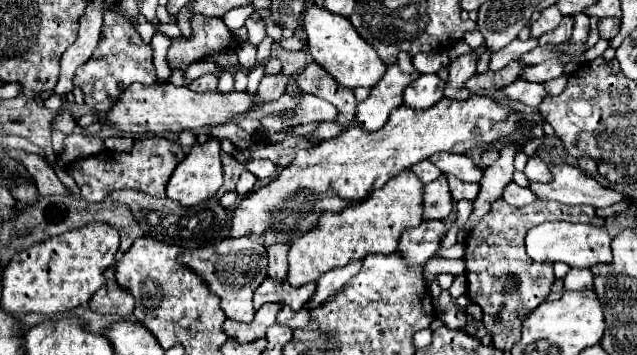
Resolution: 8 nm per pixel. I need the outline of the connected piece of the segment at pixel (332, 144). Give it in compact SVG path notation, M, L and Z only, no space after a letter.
M471 96L469 100L443 98L435 106L427 108L423 112L411 110L407 106L399 106L397 110L391 112L389 122L377 132L365 134L365 130L361 130L359 126L351 126L345 132L337 134L335 138L323 140L323 142L315 144L313 148L299 150L295 154L295 158L291 160L291 164L287 168L279 170L279 174L269 184L253 190L249 196L245 196L237 204L237 208L233 210L229 236L231 238L251 236L253 240L261 242L265 248L269 248L277 242L291 244L301 234L305 234L307 230L313 230L317 226L317 218L321 214L341 212L343 210L343 200L345 202L359 202L361 198L367 198L373 190L385 186L393 176L397 176L399 172L411 168L419 160L425 160L425 158L433 156L437 152L465 154L467 150L471 150L475 146L513 140L517 136L517 120L519 118L521 116L517 112L497 104L489 96Z

